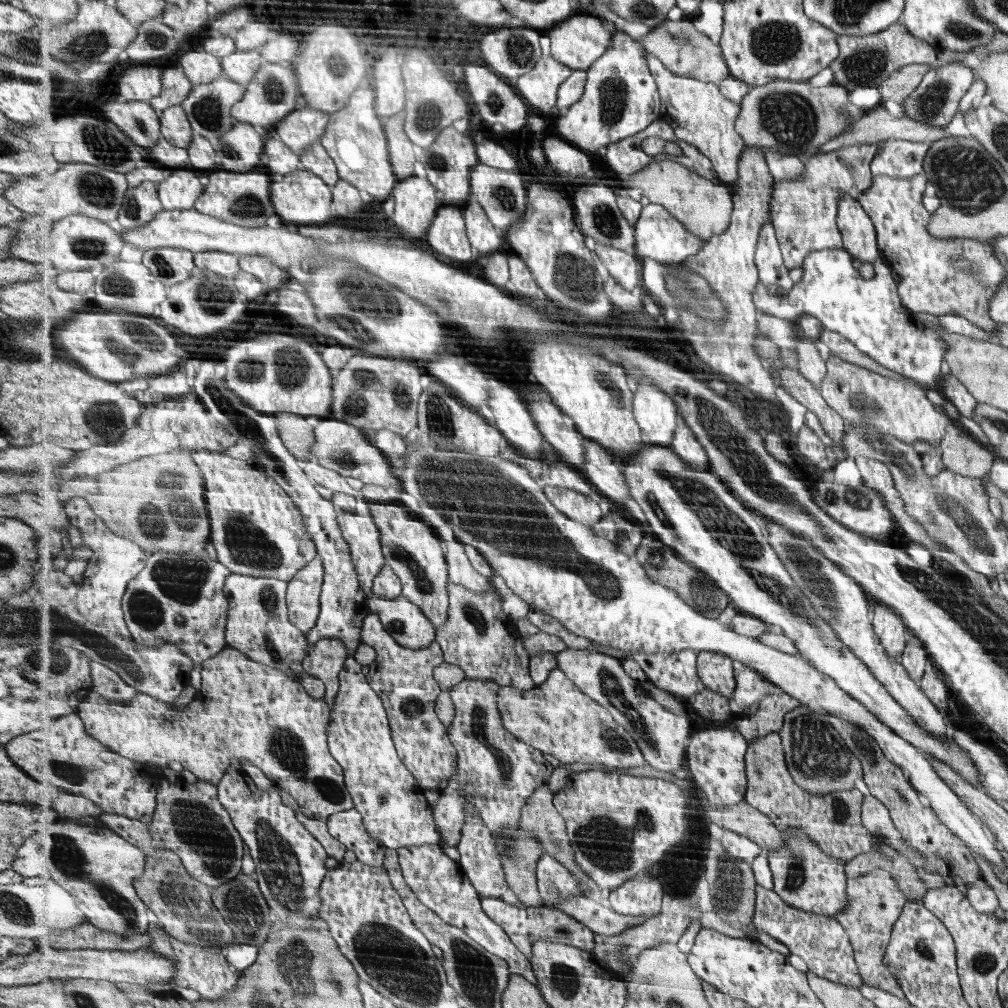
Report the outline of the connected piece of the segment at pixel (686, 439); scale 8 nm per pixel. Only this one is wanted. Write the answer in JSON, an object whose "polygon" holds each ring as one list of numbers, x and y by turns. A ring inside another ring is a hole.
{"polygon":[[680,414,671,448,685,463,695,468,695,470,705,472,705,468,707,468,707,464,710,462,707,451,695,436,693,429,687,425,685,419]]}

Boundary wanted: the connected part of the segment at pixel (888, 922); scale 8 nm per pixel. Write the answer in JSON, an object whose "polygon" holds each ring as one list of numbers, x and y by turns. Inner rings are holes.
{"polygon":[[878,870,873,873,863,874,859,878,847,878,847,908,839,914,835,914,835,919,839,920,843,927,847,929,850,940,855,950,855,959,864,984,881,988,885,992,906,999,901,988,897,985,896,979,885,967,885,950,891,934,891,929,895,920,901,912,902,906,906,903,905,897,897,889,895,879,887,870]]}

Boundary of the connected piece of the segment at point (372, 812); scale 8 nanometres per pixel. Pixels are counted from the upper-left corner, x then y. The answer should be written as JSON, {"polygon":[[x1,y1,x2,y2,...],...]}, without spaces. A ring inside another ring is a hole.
{"polygon":[[350,656,340,672,340,691,331,709,329,722,329,748,337,762,344,768,345,782,348,791,355,801,355,808,361,812,367,832,373,838,380,839,387,849,396,851,403,847,423,846,426,844,443,844,440,829,437,828,436,817,433,816,431,804,426,797,426,789,418,784,414,774,401,760,390,727,388,710,384,706,384,699,369,684,368,677,361,672,363,665]]}

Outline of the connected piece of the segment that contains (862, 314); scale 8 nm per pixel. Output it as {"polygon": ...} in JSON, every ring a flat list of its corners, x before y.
{"polygon":[[823,249,815,251,805,259,803,263,803,276,792,289,781,294,781,290,769,291,757,282,757,288,753,292,753,304,758,312,756,320,761,312,768,313,785,320,800,320,805,315,816,316,824,327,839,333,851,341,858,350,881,364,887,370,897,372,904,378,916,381,923,387,929,387,936,392,941,392,941,375,945,373,944,354,948,350,947,343,940,338,935,331,928,329,921,323,916,313,909,312,898,297,896,282,892,279,889,267,881,260,877,264,877,276,868,281,857,266,858,262,847,249]]}

